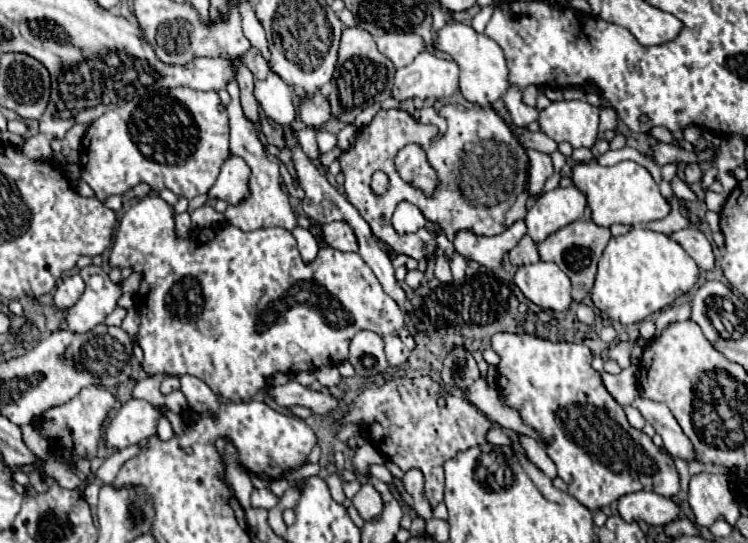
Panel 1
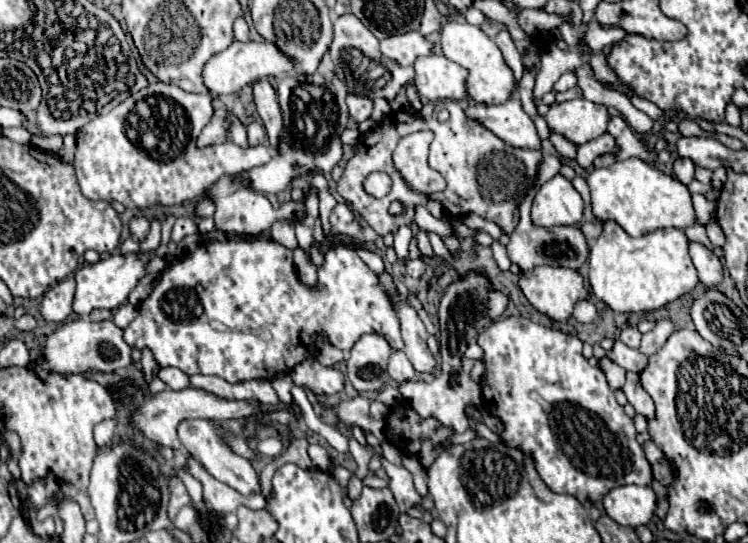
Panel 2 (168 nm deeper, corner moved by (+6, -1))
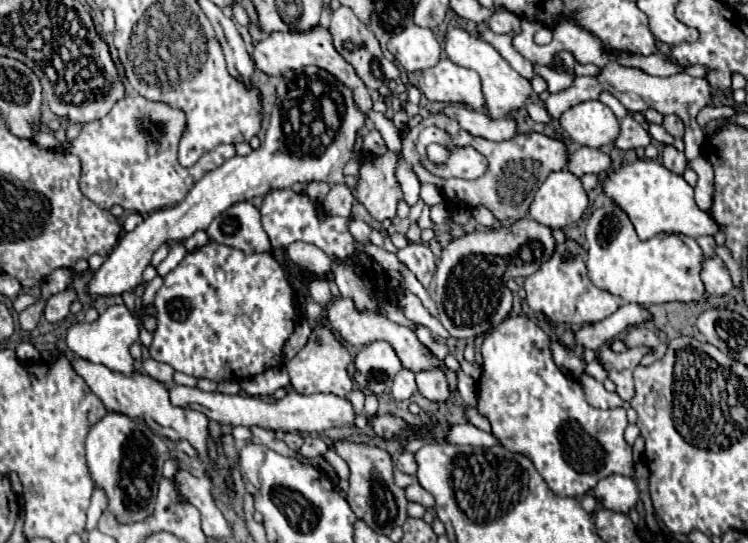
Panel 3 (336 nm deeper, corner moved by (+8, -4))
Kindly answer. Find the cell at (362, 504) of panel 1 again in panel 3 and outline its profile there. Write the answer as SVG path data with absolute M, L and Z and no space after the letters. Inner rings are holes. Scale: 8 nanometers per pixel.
M328 450L326 454L324 454L324 458L334 466L334 470L338 472L338 476L342 478L342 480L348 480L350 478L350 470L348 470L348 464L334 452L334 450Z

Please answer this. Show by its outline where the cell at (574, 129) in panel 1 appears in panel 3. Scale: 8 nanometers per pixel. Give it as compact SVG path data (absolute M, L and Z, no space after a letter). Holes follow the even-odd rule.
M588 100L568 108L560 116L560 126L574 142L588 148L600 148L614 142L620 130L616 116L600 100Z

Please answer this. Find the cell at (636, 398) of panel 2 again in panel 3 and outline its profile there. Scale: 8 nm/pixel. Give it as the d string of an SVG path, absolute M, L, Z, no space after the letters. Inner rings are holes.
M602 346L600 348L600 354L598 358L608 366L608 374L610 374L610 380L616 384L616 394L624 400L624 402L630 402L636 394L634 390L634 368L640 364L640 360L654 352L654 348L650 346L636 346L636 348L630 348L626 352L612 352L608 346Z

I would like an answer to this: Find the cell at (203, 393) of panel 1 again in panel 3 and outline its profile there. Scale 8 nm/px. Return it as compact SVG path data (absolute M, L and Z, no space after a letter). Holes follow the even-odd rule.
M148 358L148 360L144 360L144 372L148 376L152 376L154 380L162 382L166 388L174 386L174 368L168 364L160 364L160 362Z

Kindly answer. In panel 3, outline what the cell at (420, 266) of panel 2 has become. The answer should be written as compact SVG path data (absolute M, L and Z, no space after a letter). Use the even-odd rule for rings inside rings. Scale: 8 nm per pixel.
M408 244L404 250L398 252L400 262L408 266L412 274L422 282L424 288L428 288L434 272L436 272L436 258L432 250L426 244Z

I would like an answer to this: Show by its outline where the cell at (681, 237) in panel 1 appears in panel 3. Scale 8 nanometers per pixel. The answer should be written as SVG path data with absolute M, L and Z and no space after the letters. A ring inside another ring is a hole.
M704 258L700 278L704 282L704 288L708 294L728 294L732 290L732 278L720 258Z

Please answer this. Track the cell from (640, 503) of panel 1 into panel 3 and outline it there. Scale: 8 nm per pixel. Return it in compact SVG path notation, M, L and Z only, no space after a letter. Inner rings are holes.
M608 476L594 488L594 496L604 508L620 514L630 514L640 500L638 484L626 476Z

